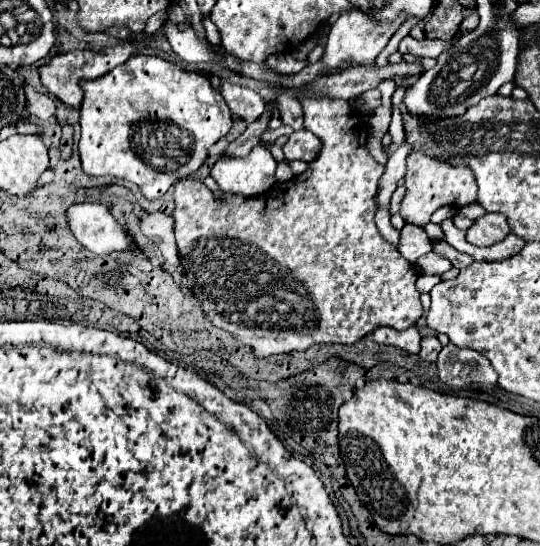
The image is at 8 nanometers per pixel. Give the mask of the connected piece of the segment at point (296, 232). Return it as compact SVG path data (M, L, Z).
M169 18L165 20L163 34L171 44L171 50L185 62L225 64L227 70L249 76L253 80L281 84L283 88L297 90L297 100L303 106L305 128L323 142L319 156L303 174L289 182L275 184L267 194L257 198L225 194L227 200L217 202L203 182L181 180L175 184L177 206L173 218L179 256L185 268L185 278L191 284L191 292L203 306L205 316L243 344L249 344L261 358L281 352L307 350L309 346L323 342L353 344L381 326L395 330L407 330L413 326L423 316L419 290L415 288L417 270L411 262L401 258L391 242L381 236L373 220L377 210L375 196L385 166L375 162L367 152L369 122L351 106L349 100L311 94L311 82L327 74L325 64L307 64L299 74L279 74L267 64L241 62L223 48L203 44L193 28L181 26Z

